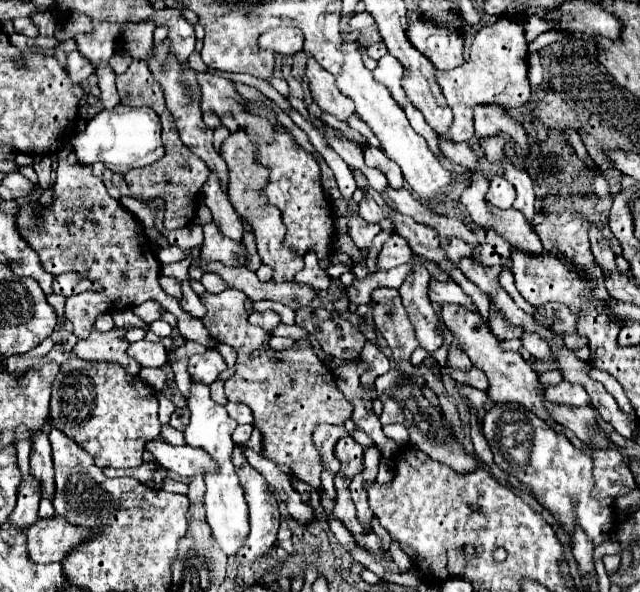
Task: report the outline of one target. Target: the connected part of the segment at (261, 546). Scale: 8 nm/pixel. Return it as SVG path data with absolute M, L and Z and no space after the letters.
M235 447L235 453L231 455L231 461L235 465L235 473L239 475L239 481L241 481L239 485L241 485L243 493L245 493L247 513L249 513L249 525L251 525L249 535L247 535L247 543L243 543L243 549L239 549L239 553L235 555L235 559L239 563L251 563L257 557L265 555L273 547L273 543L277 541L279 519L281 519L281 515L279 515L279 503L273 497L273 493L269 491L267 481L263 481L263 477L255 469L251 469L251 465L247 465L247 457L243 457L243 451L239 447Z

